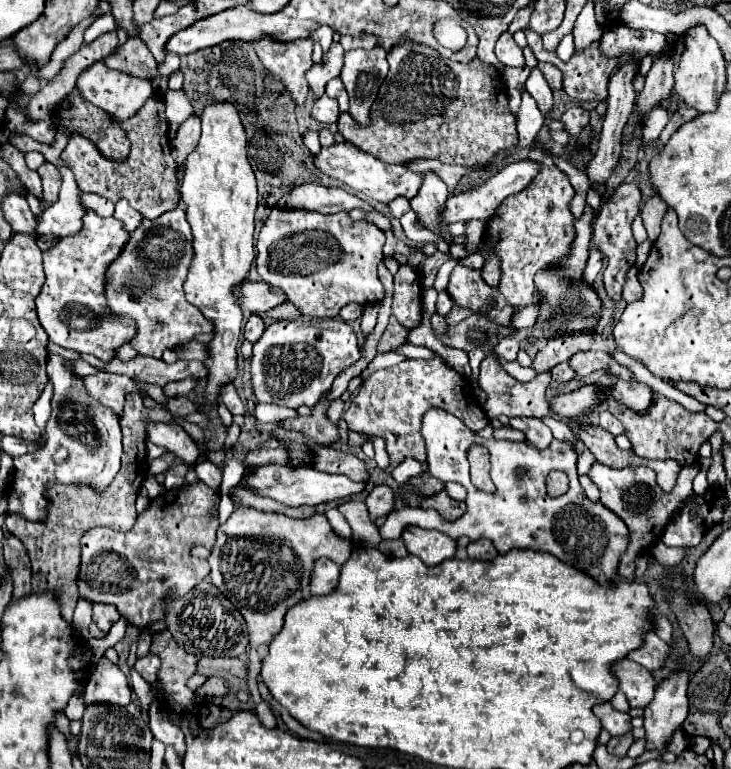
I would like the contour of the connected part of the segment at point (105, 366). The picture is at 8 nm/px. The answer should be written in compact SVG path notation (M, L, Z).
M80 354L80 358L90 362L98 370L126 374L130 378L136 378L136 380L142 380L142 382L148 382L148 384L158 384L158 386L164 386L172 380L184 380L188 376L206 378L206 374L208 374L208 370L202 362L178 360L174 364L166 364L166 362L150 358L150 356L136 356L130 362L122 362L118 358L104 362L100 358L94 358L92 354Z

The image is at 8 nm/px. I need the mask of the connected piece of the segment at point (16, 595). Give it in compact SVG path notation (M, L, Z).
M10 536L4 540L4 560L8 562L8 570L10 570L12 582L14 582L12 598L20 600L24 596L30 596L32 594L30 560L28 560L28 554L26 554L22 542L18 542L18 538Z

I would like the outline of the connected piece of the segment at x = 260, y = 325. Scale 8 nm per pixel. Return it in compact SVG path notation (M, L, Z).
M252 314L252 316L248 318L246 326L244 326L244 338L246 338L248 342L252 342L252 344L254 344L254 342L256 342L256 340L262 336L264 328L266 328L266 324L264 324L262 316L258 316L258 314Z

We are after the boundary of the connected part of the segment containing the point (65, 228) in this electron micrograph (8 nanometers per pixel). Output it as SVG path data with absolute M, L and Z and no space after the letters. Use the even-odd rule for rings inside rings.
M60 166L58 170L64 182L60 190L60 198L54 206L50 206L50 210L46 210L38 218L38 226L36 226L38 236L44 236L44 234L68 236L68 234L76 234L82 226L84 206L78 198L78 186L74 182L74 174L66 166Z

